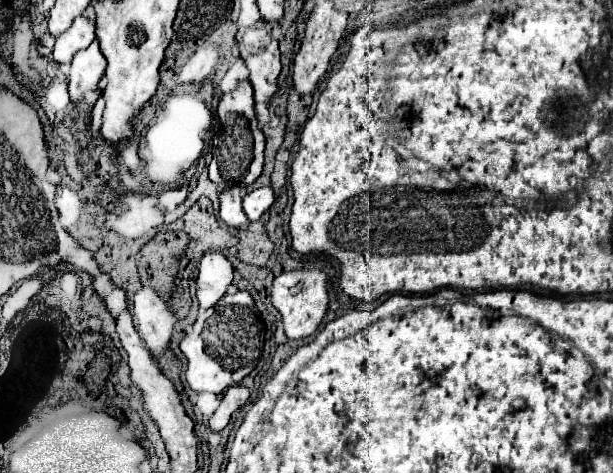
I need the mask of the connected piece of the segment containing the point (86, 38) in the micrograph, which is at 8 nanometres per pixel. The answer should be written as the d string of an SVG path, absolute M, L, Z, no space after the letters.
M85 16L75 18L71 30L67 30L67 34L61 34L55 42L55 48L53 48L55 62L61 66L69 66L71 58L79 50L87 48L93 40L95 40L95 26L91 26L91 22L87 22Z

